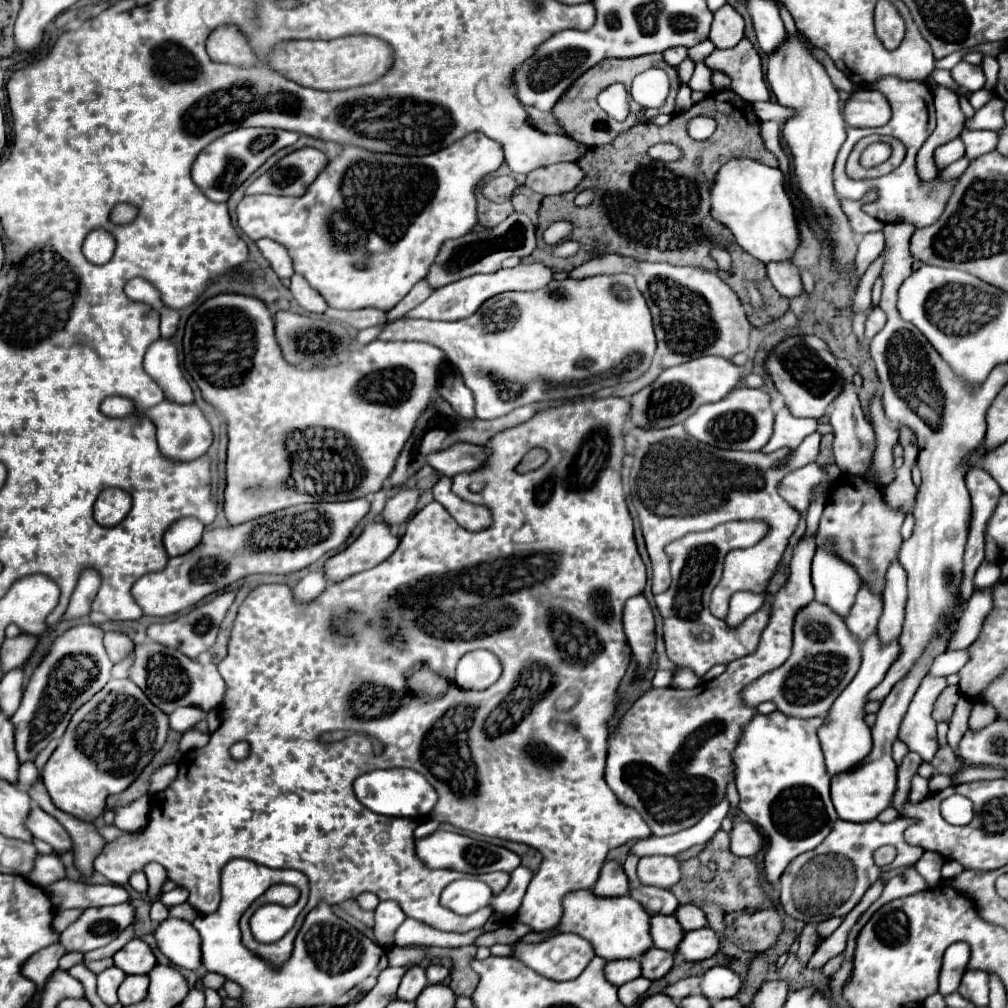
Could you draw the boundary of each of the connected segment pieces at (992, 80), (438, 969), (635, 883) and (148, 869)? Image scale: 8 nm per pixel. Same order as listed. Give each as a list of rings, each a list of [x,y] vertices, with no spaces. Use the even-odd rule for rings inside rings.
[[[984,57],[984,75],[986,75],[984,89],[994,91],[994,85],[998,81],[998,61],[994,57]]]
[[[428,965],[426,977],[428,977],[428,983],[442,983],[448,977],[448,969],[442,965]]]
[[[628,855],[626,861],[623,864],[624,871],[630,881],[631,889],[638,888],[641,884],[637,879],[636,868],[639,858],[634,855]]]
[[[148,863],[148,865],[144,867],[144,873],[146,873],[148,885],[150,885],[148,893],[150,893],[150,895],[158,895],[158,893],[160,893],[160,885],[166,881],[164,867],[158,865],[158,863]]]

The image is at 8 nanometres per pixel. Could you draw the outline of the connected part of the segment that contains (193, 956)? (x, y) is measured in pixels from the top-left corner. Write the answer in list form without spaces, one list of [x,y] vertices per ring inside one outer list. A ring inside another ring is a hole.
[[[168,917],[154,931],[158,949],[178,967],[200,969],[202,967],[202,941],[192,923]]]

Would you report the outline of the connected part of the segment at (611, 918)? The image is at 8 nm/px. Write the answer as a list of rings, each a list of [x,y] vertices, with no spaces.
[[[580,889],[562,899],[564,915],[554,927],[558,933],[578,933],[594,945],[594,953],[606,961],[612,959],[640,959],[652,947],[650,915],[632,897],[594,897],[594,891]]]

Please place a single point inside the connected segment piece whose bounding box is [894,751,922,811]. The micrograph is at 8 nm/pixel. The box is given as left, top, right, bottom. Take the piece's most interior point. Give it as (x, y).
(910, 763)

